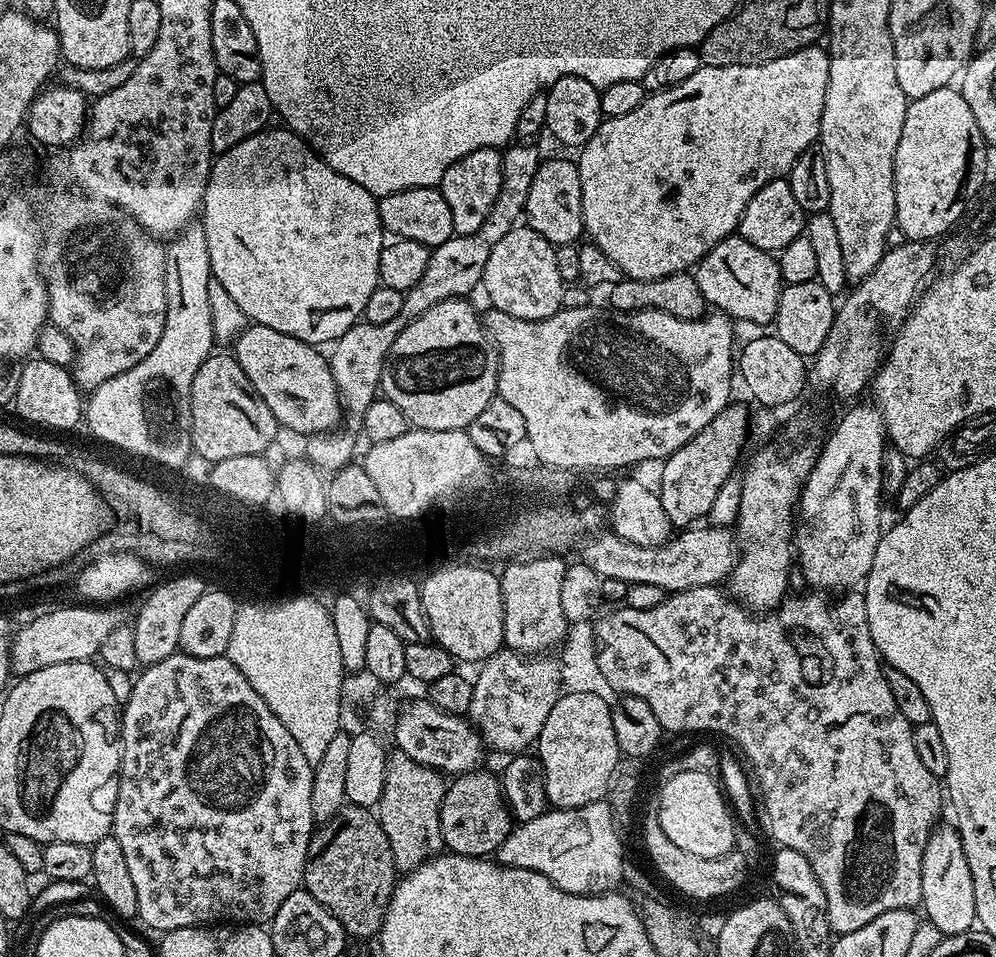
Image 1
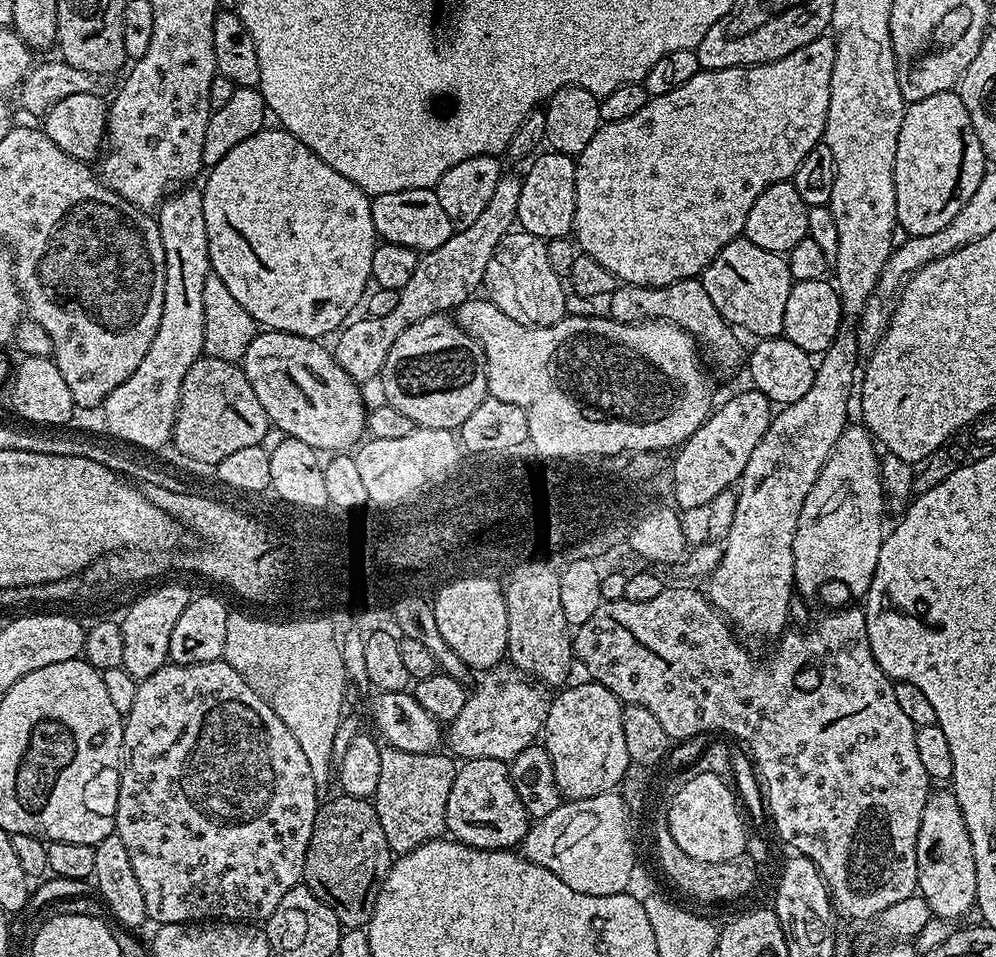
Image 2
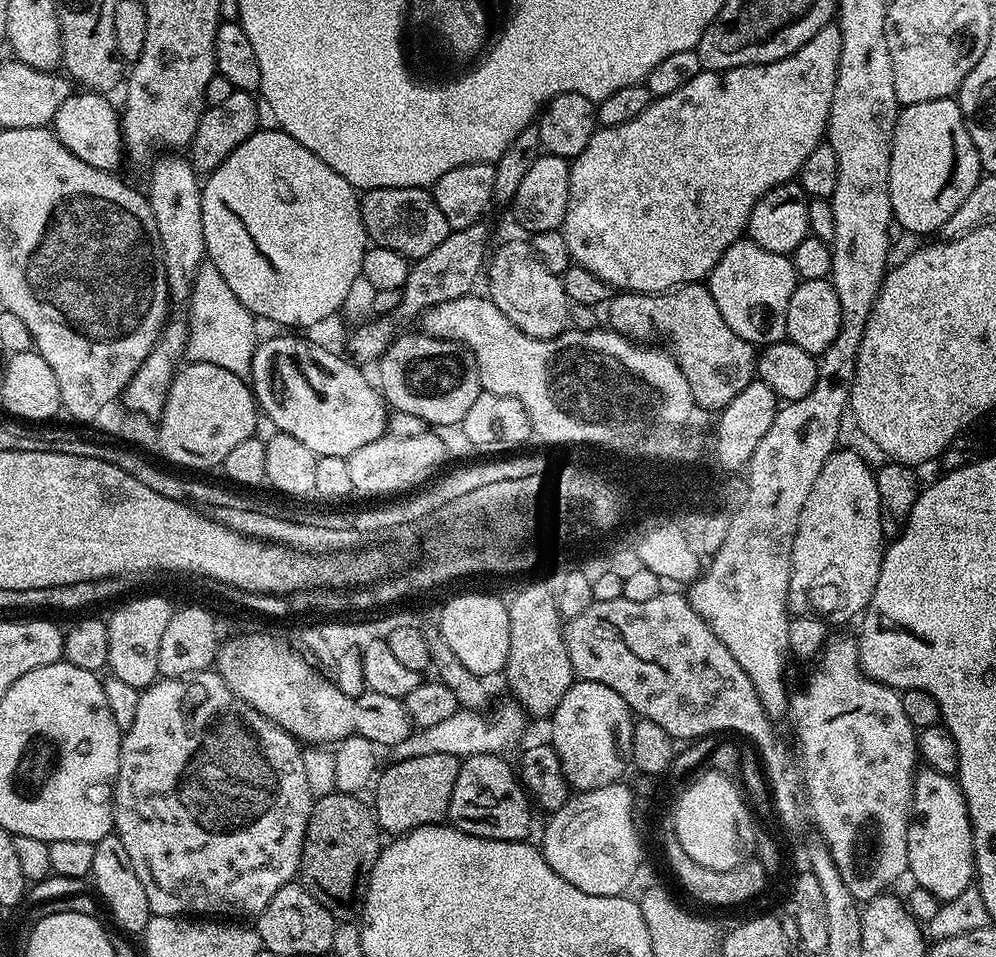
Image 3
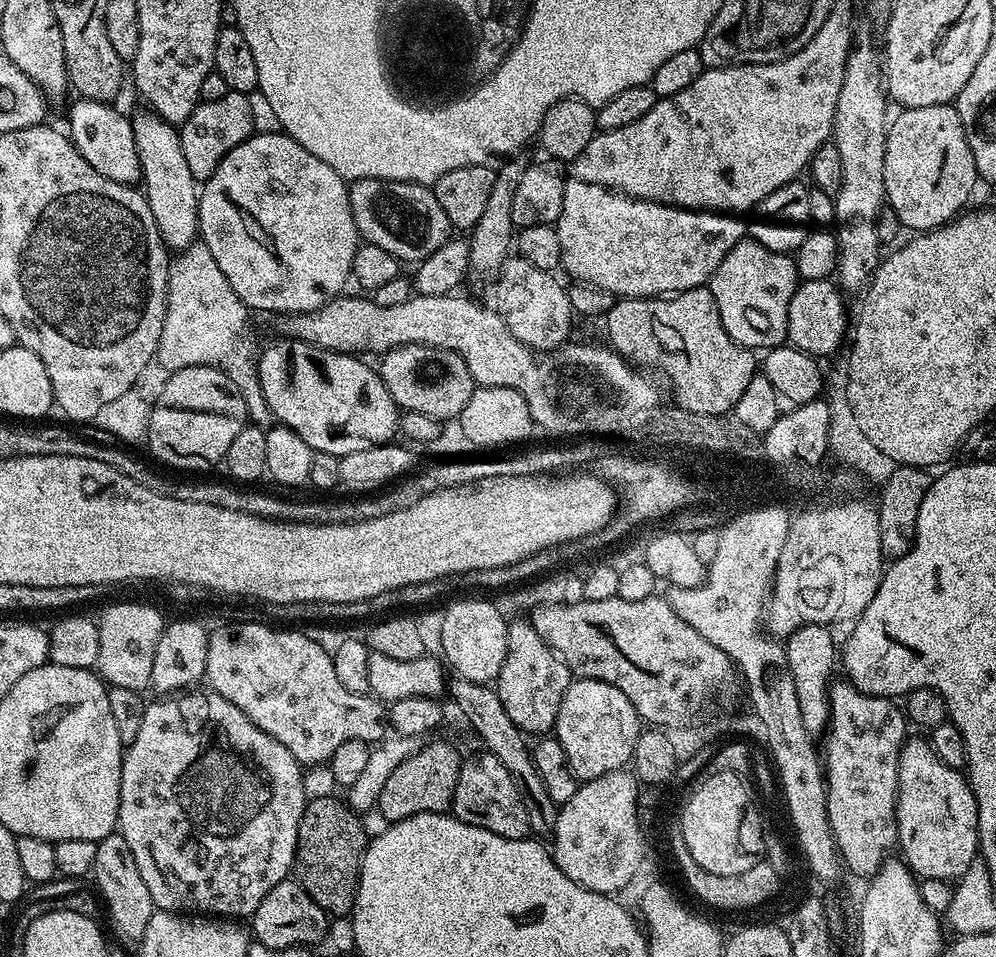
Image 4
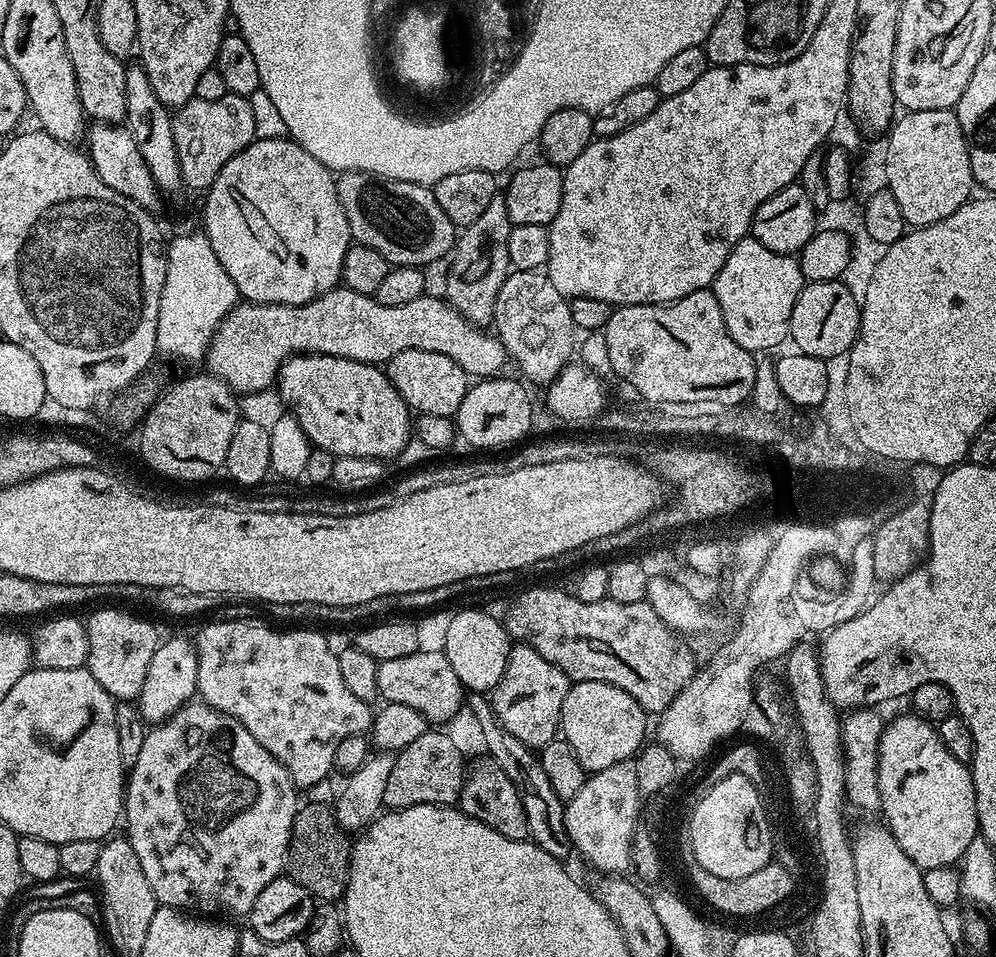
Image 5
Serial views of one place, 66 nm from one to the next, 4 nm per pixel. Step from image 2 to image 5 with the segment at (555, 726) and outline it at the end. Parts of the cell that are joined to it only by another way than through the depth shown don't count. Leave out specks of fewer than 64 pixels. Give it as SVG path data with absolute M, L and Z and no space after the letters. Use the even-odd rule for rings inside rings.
M582 680L569 687L566 702L562 702L560 732L570 750L574 750L578 762L582 762L585 773L591 774L606 770L606 766L631 761L645 743L647 719L644 708L638 706L626 690L618 690L618 686L606 682Z

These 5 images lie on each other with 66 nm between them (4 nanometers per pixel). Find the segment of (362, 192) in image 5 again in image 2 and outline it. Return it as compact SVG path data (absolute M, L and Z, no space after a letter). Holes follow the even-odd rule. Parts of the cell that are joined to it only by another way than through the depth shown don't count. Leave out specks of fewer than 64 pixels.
M431 188L398 190L394 194L371 197L371 201L374 230L383 243L406 246L423 254L442 246L442 242L453 234L454 226L438 203L438 194Z

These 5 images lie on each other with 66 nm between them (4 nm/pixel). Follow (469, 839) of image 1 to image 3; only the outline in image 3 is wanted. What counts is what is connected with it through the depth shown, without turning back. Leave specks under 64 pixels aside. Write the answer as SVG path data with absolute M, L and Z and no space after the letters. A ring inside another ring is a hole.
M487 752L477 756L463 757L458 770L458 782L454 782L454 794L450 794L450 806L447 819L453 828L462 830L466 834L474 834L478 838L490 838L491 840L522 840L527 841L532 832L533 805L523 784L517 769L512 768L504 761L503 755Z

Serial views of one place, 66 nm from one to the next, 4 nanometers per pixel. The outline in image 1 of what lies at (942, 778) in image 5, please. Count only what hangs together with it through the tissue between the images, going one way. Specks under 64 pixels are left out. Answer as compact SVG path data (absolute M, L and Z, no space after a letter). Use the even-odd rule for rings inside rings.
M937 827L926 842L926 850L922 854L923 908L927 923L938 926L941 937L957 936L977 923L974 878L970 878L970 862L966 862L962 838L955 827Z

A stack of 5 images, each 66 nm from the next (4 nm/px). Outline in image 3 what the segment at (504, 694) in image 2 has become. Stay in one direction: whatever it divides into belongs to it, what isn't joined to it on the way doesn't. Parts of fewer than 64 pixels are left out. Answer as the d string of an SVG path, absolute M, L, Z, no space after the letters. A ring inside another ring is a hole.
M508 698L505 704L498 704L487 714L483 711L457 710L454 714L450 714L450 718L445 718L444 721L438 722L435 726L413 731L402 742L398 742L391 748L391 759L393 761L405 760L422 754L450 754L463 758L486 754L487 752L507 753L507 748L514 747L523 738L524 727L530 723L530 720L524 707L517 704L515 699ZM488 714L489 716L484 716Z

